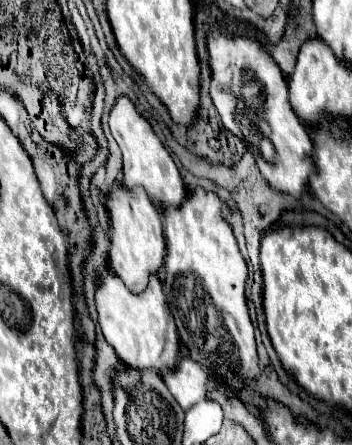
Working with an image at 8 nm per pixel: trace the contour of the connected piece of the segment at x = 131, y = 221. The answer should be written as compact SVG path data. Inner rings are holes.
M116 185L106 199L106 209L108 217L112 223L112 245L110 245L110 263L114 273L124 281L124 285L132 293L142 293L148 285L148 277L156 275L160 267L164 267L164 257L166 257L166 241L164 241L164 229L162 229L162 215L158 213L156 207L152 207L152 201L148 195L144 195L144 189L136 189L134 193L128 191L124 185Z

